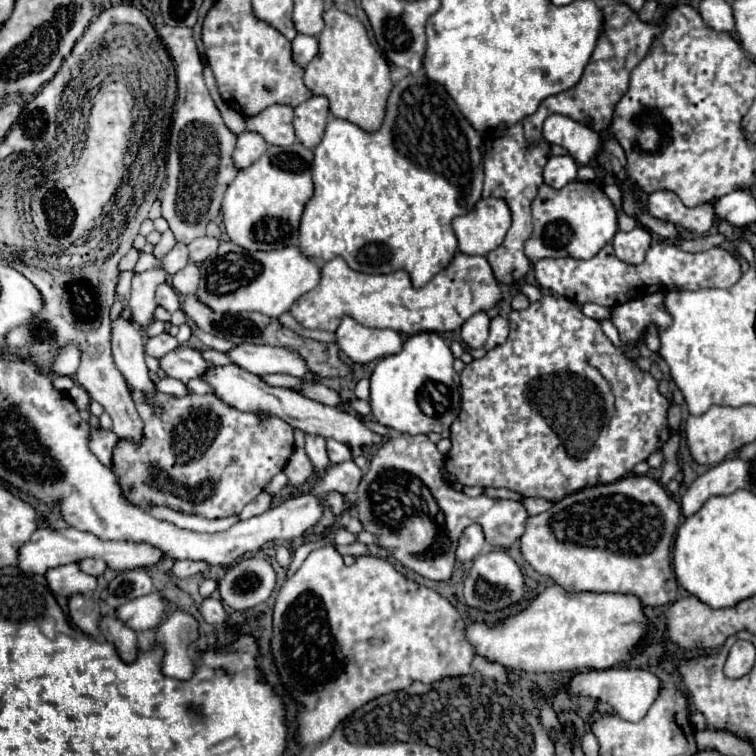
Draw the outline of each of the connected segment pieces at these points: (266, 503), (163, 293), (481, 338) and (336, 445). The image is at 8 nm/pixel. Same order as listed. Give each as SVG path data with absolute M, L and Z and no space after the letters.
M259 493L257 499L253 499L249 505L245 505L243 511L237 517L239 517L239 521L245 521L249 517L261 515L261 513L265 513L271 507L271 503L273 503L273 497L269 493Z
M163 283L161 287L157 287L157 297L155 299L169 313L175 313L179 309L179 295L175 293L175 289L169 283Z
M475 313L461 327L461 339L471 349L483 347L485 341L487 341L487 335L489 335L489 317L487 317L487 313Z
M329 439L329 459L333 463L341 463L345 459L351 459L351 451L347 445L335 441L335 439Z

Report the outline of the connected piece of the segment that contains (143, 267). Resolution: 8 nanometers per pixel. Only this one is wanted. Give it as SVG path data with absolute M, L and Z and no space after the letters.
M141 253L141 255L139 255L139 261L137 261L135 269L133 269L133 273L143 273L143 271L147 271L149 267L157 267L157 259L153 259L151 253Z

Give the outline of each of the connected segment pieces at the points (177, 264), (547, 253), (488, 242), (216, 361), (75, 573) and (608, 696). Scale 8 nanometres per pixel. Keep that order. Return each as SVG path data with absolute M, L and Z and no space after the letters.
M177 243L169 251L169 255L165 255L165 259L161 259L161 267L165 267L165 271L169 275L175 275L177 271L181 271L187 263L189 263L189 251L187 251L187 245L183 245L183 243Z
M573 181L563 189L541 185L533 201L533 235L525 243L531 263L545 257L591 259L617 233L617 211L601 187L595 183Z
M481 199L473 211L453 219L459 251L467 255L487 255L497 249L511 227L509 207L501 199Z
M207 349L207 351L203 351L203 355L205 355L205 359L209 359L213 365L235 365L225 353L219 353L219 351L213 351L213 349Z
M71 563L65 567L55 567L53 571L47 571L45 577L47 577L49 589L55 595L63 595L63 597L69 597L75 593L93 595L93 591L99 585L97 577L83 573L77 563Z
M627 667L607 669L607 671L583 671L575 675L571 681L571 689L575 695L587 695L611 705L613 711L625 721L641 721L647 715L649 707L655 703L661 687L663 683L655 673L645 669L627 669Z

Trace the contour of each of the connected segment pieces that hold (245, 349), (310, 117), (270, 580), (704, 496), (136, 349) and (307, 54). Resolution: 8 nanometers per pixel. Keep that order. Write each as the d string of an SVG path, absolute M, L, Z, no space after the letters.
M243 343L227 353L239 367L253 375L267 375L267 373L285 373L297 379L309 371L305 359L287 349L287 347L271 347L271 345L249 345Z
M313 95L311 99L295 107L293 125L297 139L309 149L317 147L317 143L321 143L323 139L327 119L329 119L329 101L325 97Z
M245 557L227 567L219 579L219 597L223 605L235 611L247 611L265 603L275 589L275 571L269 561Z
M727 459L707 473L699 475L687 489L681 499L681 509L685 517L695 515L709 497L713 495L731 495L737 489L749 489L753 485L751 463L743 459Z
M117 317L111 327L113 327L111 343L113 343L115 367L125 377L129 391L139 391L145 397L145 401L151 403L157 389L153 379L149 377L149 369L143 359L145 351L139 327L133 327L133 323L121 317Z
M297 35L293 41L293 61L301 67L305 67L317 53L317 41L315 37L309 37L309 35Z

